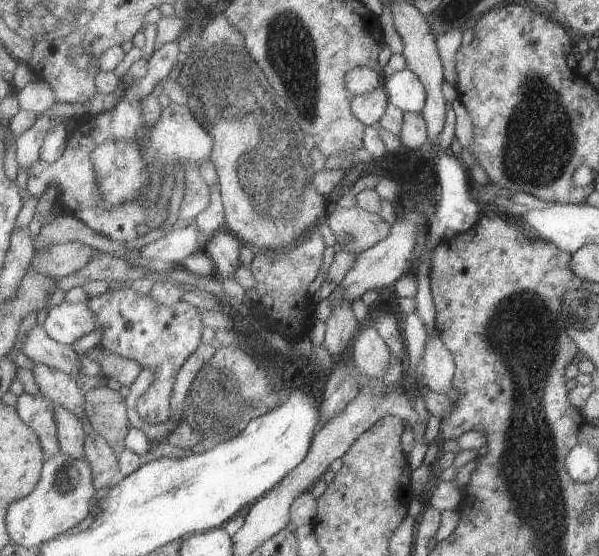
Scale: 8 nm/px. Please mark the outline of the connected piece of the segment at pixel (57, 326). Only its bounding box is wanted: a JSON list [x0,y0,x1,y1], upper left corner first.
[43,300,97,345]

